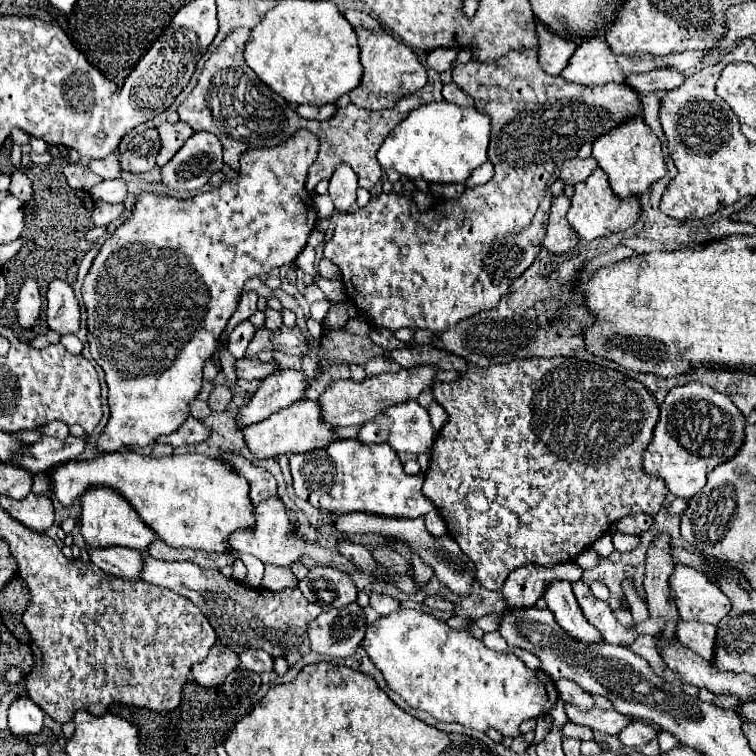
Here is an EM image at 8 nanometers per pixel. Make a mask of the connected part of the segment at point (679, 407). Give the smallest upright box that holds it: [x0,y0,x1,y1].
[643,382,745,498]

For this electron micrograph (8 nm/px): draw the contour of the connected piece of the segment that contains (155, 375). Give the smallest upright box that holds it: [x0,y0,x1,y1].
[83,130,319,452]

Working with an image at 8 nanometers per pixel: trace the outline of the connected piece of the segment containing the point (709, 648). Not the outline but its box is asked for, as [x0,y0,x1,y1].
[675,620,715,662]

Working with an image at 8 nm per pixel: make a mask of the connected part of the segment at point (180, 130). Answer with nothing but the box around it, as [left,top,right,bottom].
[157,122,193,166]

